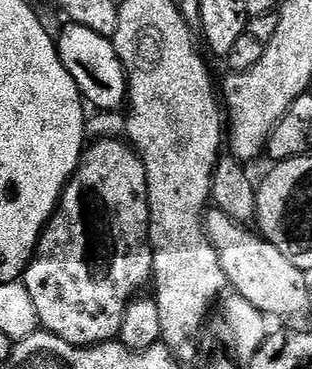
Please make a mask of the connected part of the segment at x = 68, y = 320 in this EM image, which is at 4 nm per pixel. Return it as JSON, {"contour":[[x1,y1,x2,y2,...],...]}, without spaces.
{"contour":[[120,138,93,141,80,155,76,171,60,194,60,203,40,234,36,253,24,269,22,281,26,292,30,292,30,300,34,300,40,326,75,346,113,341,120,333,128,306,152,277,149,228,148,181,140,155]]}

